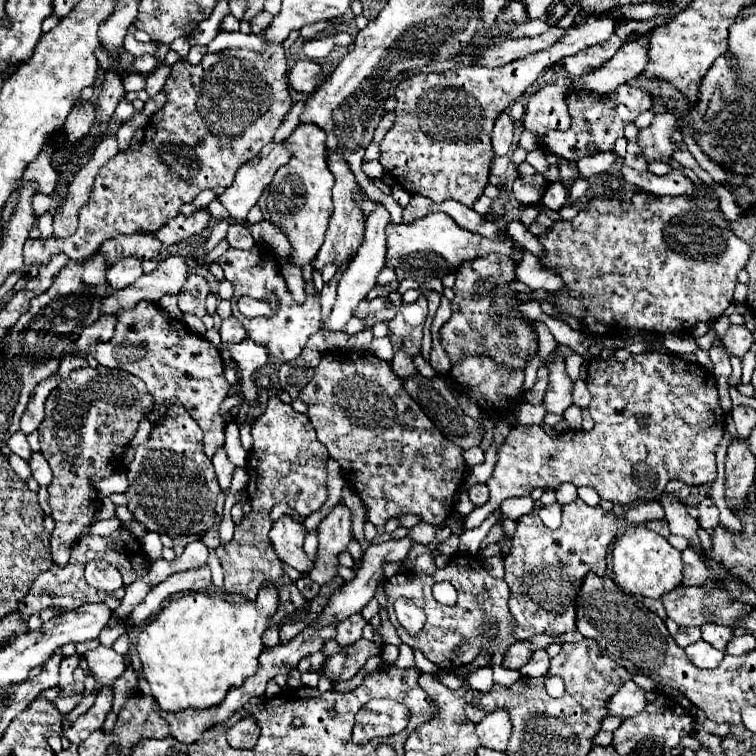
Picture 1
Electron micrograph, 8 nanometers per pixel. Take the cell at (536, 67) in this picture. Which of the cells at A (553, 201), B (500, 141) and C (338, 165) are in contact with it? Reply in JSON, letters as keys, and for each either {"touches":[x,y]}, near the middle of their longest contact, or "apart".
{"A":"apart","B":{"touches":[492,130]},"C":"apart"}

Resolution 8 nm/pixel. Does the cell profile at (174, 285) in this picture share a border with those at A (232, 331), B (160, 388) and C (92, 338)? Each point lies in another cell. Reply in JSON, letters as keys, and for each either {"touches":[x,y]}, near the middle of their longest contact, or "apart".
{"A":"apart","B":{"touches":[136,304]},"C":{"touches":[108,312]}}

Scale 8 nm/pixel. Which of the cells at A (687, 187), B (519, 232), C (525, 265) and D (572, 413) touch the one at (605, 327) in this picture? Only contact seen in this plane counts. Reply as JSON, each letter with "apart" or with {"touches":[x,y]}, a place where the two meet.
{"A":{"touches":[668,195]},"B":{"touches":[543,246]},"C":{"touches":[556,273]},"D":"apart"}

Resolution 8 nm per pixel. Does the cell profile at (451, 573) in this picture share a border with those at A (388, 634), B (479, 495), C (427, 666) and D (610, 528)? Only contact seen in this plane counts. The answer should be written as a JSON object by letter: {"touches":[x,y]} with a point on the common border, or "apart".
{"A":{"touches":[392,624]},"B":"apart","C":{"touches":[427,657]},"D":{"touches":[510,611]}}

